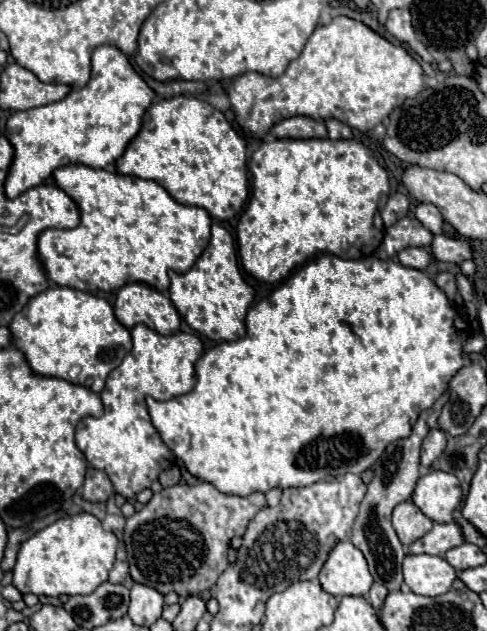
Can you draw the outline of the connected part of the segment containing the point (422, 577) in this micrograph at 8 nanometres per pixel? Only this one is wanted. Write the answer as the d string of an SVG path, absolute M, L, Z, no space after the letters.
M407 554L403 562L405 584L421 596L445 594L457 578L455 568L441 556Z

